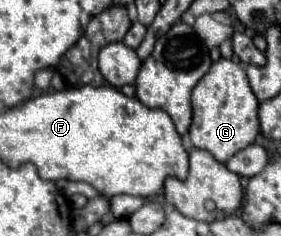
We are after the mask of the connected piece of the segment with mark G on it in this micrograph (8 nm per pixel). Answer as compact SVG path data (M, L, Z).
M219 59L193 89L193 123L189 137L193 147L209 151L219 163L227 163L237 151L245 149L259 135L259 101L251 95L245 71L231 59Z

